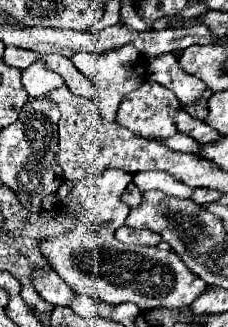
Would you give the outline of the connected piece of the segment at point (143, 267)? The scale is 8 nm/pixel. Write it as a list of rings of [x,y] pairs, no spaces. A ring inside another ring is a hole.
[[[105,170],[75,182],[69,196],[59,202],[59,210],[75,216],[75,228],[67,234],[45,238],[41,242],[41,252],[75,294],[95,296],[109,304],[133,302],[141,310],[189,306],[201,292],[205,292],[207,284],[199,276],[193,276],[173,250],[123,244],[115,238],[115,230],[123,226],[129,214],[121,196],[131,180],[133,176],[129,172]]]

